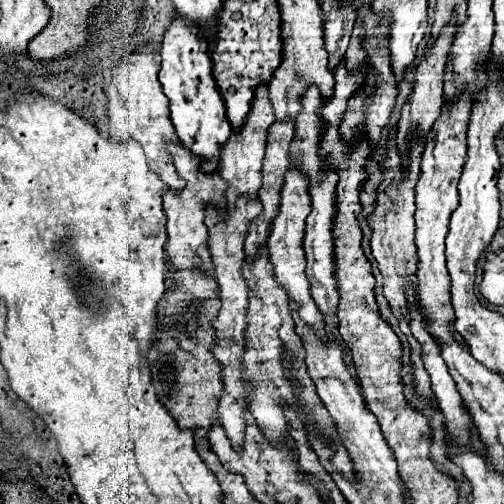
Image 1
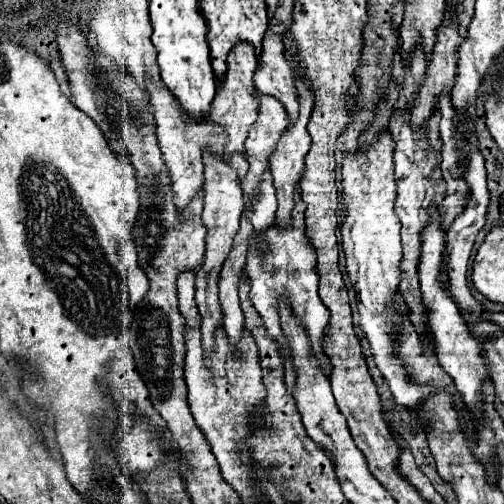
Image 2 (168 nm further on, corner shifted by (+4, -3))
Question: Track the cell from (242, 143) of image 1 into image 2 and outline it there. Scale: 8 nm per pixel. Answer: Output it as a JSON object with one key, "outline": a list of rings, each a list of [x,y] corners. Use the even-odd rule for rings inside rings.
{"outline":[[[238,43],[238,47],[232,49],[232,55],[228,55],[228,75],[226,75],[224,83],[218,85],[216,97],[212,101],[212,111],[210,111],[210,119],[214,123],[218,123],[230,139],[226,145],[224,157],[232,157],[234,153],[244,155],[244,143],[248,139],[248,131],[260,111],[260,101],[256,97],[256,85],[254,85],[256,67],[258,67],[256,55],[252,51],[252,45],[248,45],[248,43]]]}

